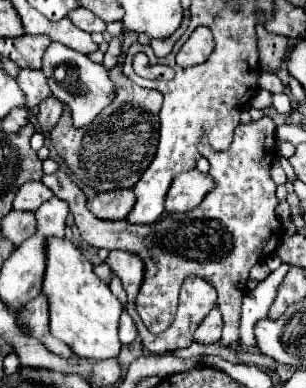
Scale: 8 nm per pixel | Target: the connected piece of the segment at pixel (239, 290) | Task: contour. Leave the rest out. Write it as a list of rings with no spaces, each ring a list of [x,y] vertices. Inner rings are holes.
[[[270,117],[238,123],[228,151],[218,153],[204,147],[200,155],[210,161],[210,173],[216,179],[214,193],[210,193],[196,209],[186,213],[164,213],[150,225],[136,225],[126,219],[120,223],[102,221],[88,211],[86,195],[62,169],[42,177],[42,183],[52,189],[58,199],[68,203],[76,227],[88,245],[98,249],[106,247],[110,251],[124,249],[144,261],[144,277],[136,297],[136,311],[150,333],[158,335],[171,325],[178,307],[180,285],[186,275],[196,273],[208,279],[218,291],[218,309],[224,321],[222,345],[232,347],[240,341],[240,303],[246,291],[248,273],[258,261],[276,251],[280,237],[284,235],[282,223],[274,213],[278,201],[276,183],[270,177],[270,167],[276,157],[274,129],[276,125]]]

